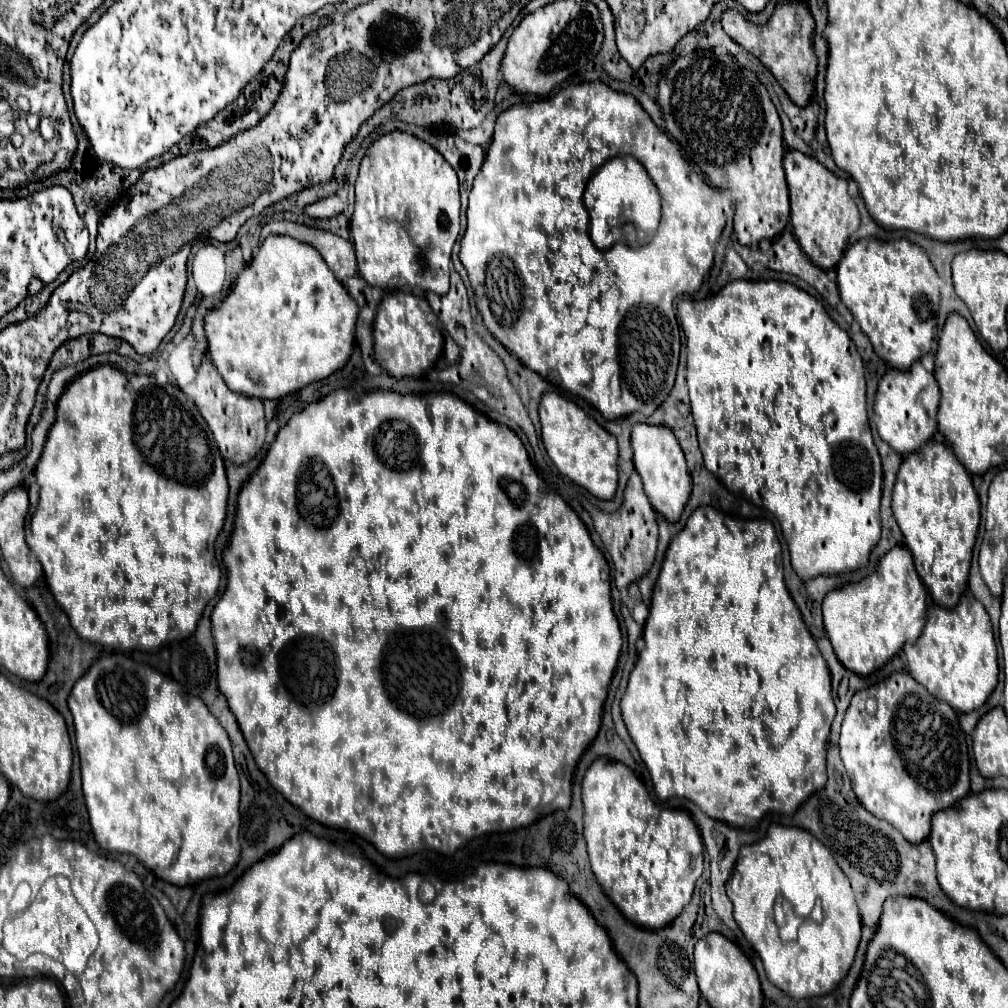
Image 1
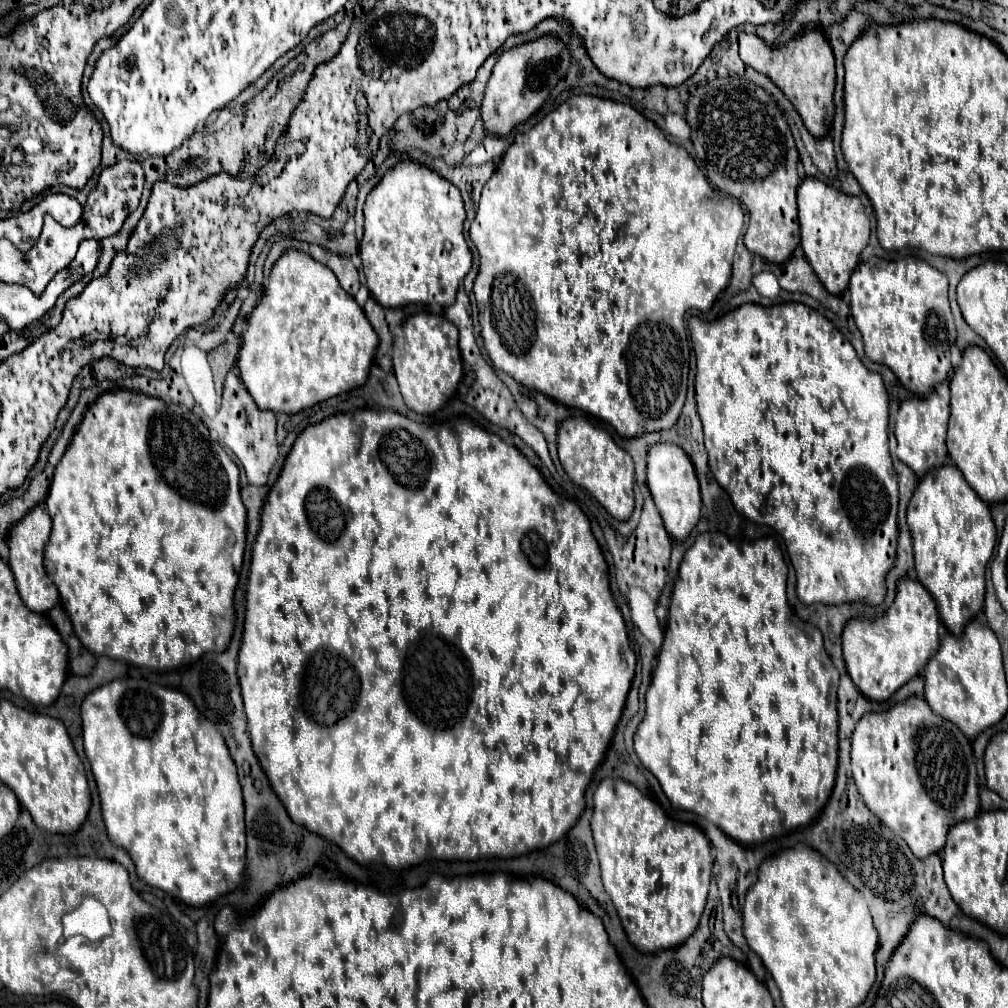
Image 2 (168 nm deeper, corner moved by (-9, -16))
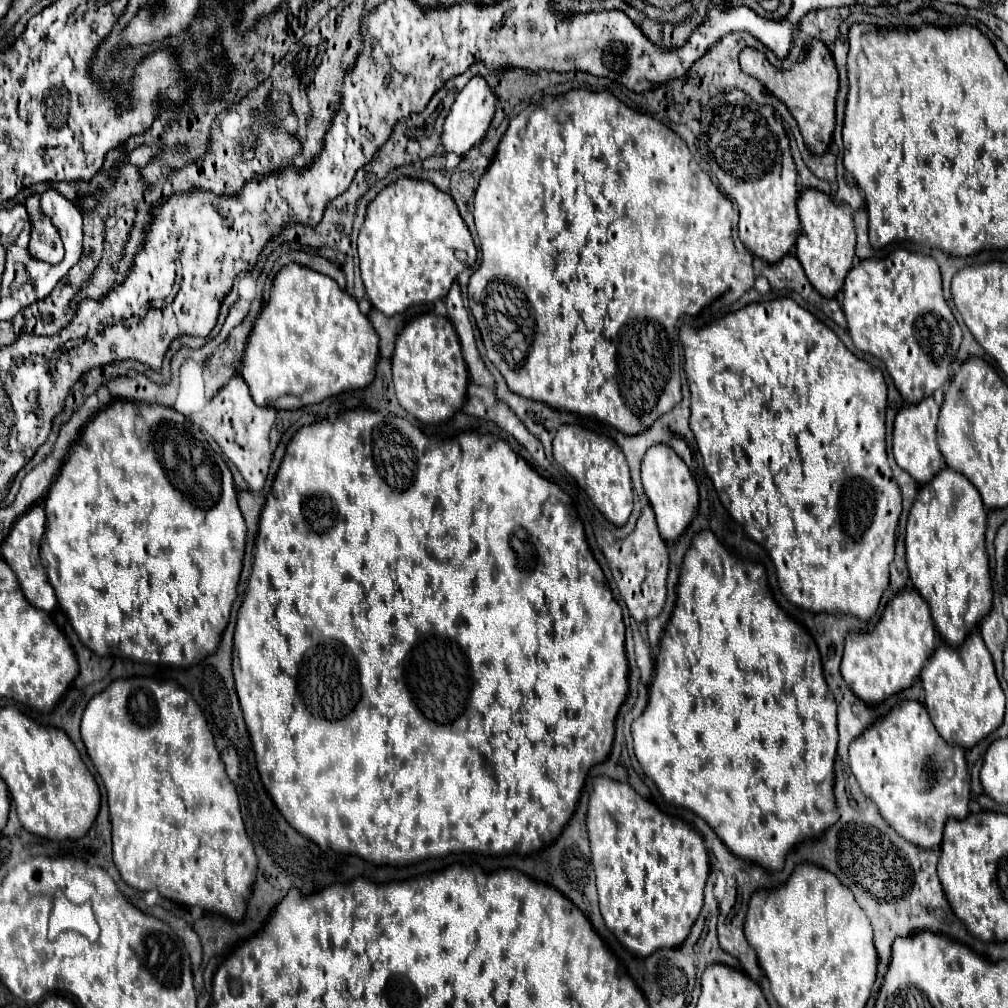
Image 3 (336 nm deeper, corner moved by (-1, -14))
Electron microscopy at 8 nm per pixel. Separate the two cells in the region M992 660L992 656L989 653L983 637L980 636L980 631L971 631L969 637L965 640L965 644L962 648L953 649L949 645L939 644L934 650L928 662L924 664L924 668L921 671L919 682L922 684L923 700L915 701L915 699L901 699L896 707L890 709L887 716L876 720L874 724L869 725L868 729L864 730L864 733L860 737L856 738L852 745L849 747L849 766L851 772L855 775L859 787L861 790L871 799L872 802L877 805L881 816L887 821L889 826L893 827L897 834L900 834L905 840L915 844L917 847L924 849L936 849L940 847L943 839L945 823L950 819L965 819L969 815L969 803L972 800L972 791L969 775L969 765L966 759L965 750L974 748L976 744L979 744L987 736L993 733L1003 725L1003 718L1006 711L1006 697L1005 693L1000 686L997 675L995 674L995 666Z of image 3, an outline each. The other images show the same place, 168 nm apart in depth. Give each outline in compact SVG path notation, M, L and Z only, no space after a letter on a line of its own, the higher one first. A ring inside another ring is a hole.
M978 630L970 632L962 648L939 644L924 664L919 677L923 703L935 729L946 742L968 750L1003 725L1006 697L993 664Z
M901 699L896 707L890 709L887 716L876 720L874 724L869 725L868 729L864 730L864 733L860 737L856 738L852 745L849 747L849 766L851 772L855 775L859 787L861 790L871 799L872 802L877 805L881 816L887 821L889 826L893 827L897 834L900 834L905 840L915 844L917 847L924 849L936 849L940 847L943 839L945 823L950 819L965 819L969 815L969 803L972 800L972 791L969 775L969 765L966 759L966 753L964 748L955 746L949 742L946 742L941 735L938 734L937 729L933 725L933 721L929 717L923 700L915 701L915 699Z

